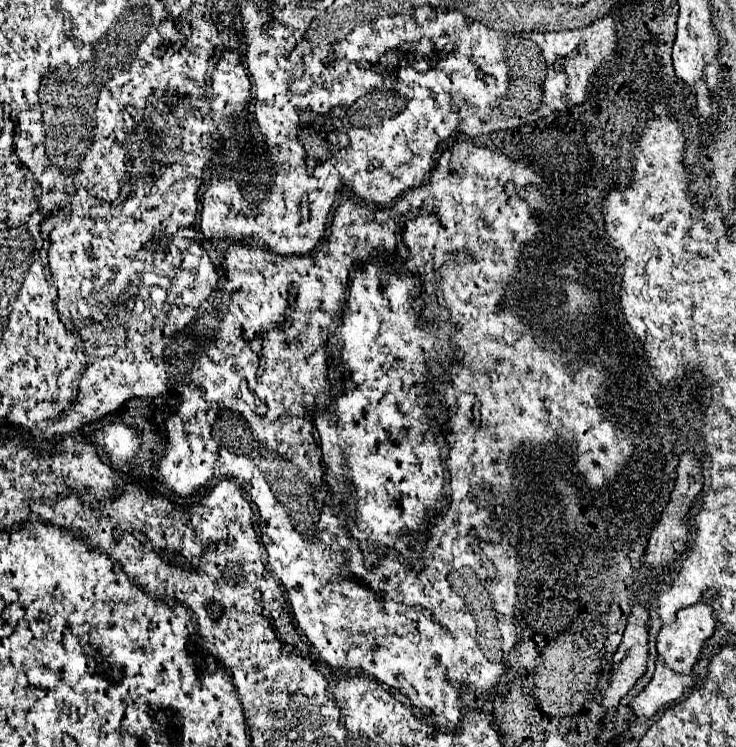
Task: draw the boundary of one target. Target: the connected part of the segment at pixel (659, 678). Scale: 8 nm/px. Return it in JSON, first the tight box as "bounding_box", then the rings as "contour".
{"bounding_box":[632,660,698,718],"contour":[[[658,660],[656,672],[654,672],[650,684],[632,700],[632,710],[638,716],[650,718],[664,704],[678,700],[686,688],[694,688],[696,682],[698,682],[696,672],[680,674],[680,672],[674,672],[672,668],[668,668],[662,660]]]}

